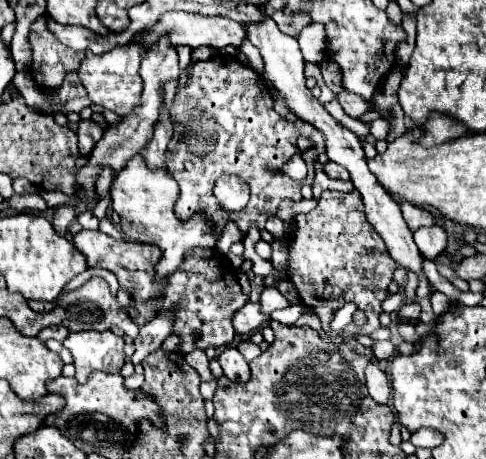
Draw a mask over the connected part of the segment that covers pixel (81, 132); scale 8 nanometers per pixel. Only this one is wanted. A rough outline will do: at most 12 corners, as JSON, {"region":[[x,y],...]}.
{"region":[[80,121],[76,131],[80,153],[88,155],[104,129],[98,123]]}

